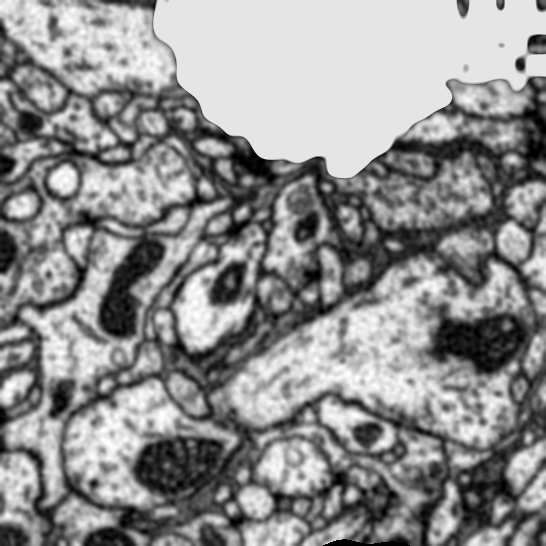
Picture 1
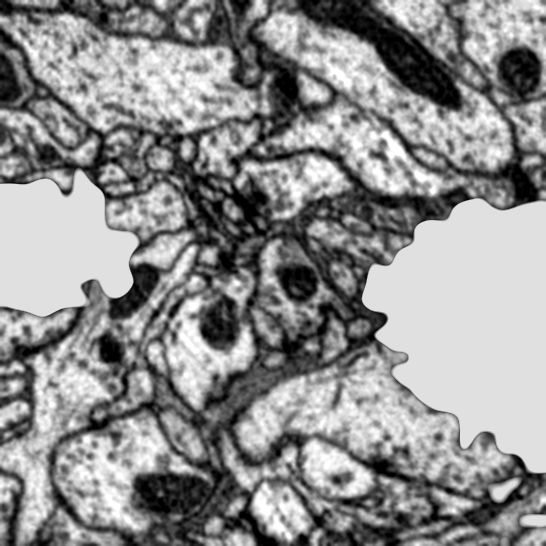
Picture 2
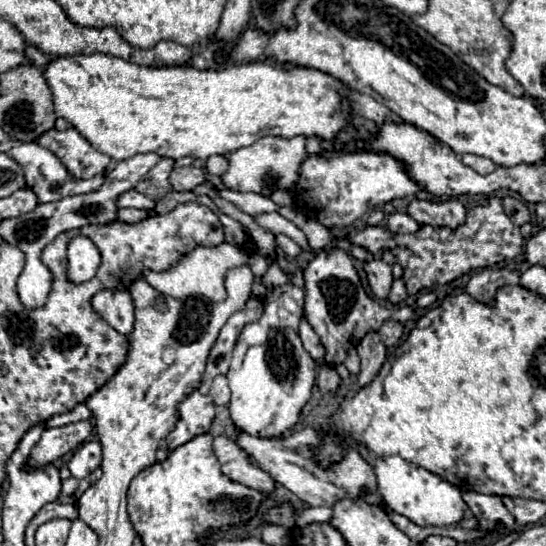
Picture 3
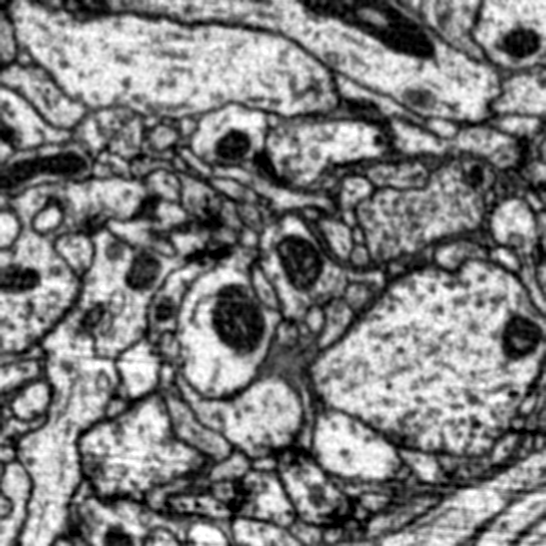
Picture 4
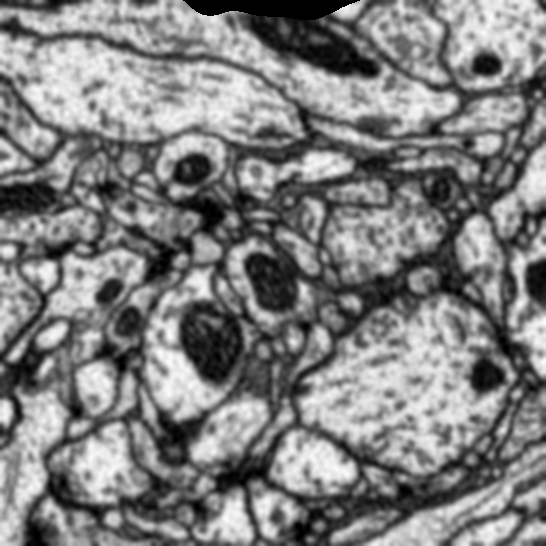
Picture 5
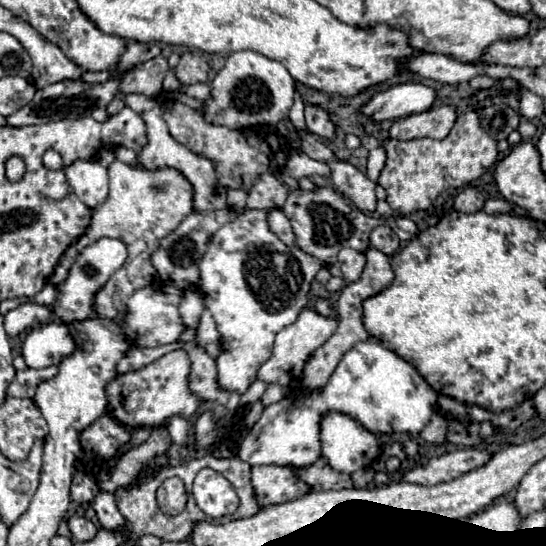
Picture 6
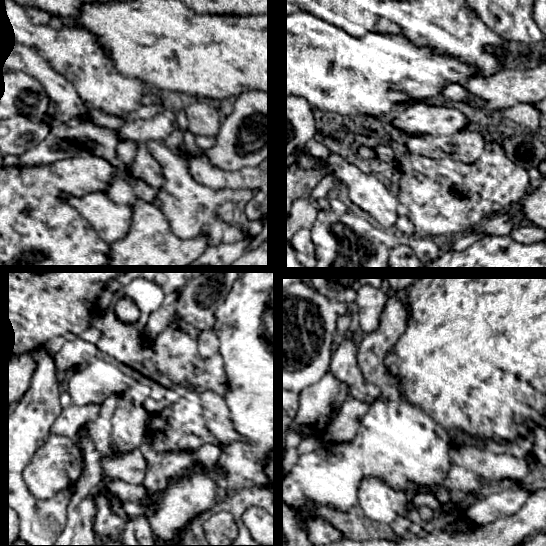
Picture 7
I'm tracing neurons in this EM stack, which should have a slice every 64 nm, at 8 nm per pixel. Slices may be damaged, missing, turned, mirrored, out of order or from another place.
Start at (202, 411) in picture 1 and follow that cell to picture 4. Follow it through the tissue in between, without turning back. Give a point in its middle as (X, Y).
(185, 427)

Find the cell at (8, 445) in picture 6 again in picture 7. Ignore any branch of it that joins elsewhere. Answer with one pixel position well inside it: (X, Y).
(59, 465)

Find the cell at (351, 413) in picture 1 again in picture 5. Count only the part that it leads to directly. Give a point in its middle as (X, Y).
(305, 462)

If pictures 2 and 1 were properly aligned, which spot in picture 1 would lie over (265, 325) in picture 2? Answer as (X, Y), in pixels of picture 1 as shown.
(269, 284)

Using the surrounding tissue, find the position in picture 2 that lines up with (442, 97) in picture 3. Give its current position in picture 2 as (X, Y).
(399, 82)

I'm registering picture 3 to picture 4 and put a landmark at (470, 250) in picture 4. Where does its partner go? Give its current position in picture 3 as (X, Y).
(502, 275)

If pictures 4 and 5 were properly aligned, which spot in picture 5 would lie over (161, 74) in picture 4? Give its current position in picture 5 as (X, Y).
(124, 98)

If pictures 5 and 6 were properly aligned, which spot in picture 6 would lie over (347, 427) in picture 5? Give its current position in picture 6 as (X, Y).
(416, 349)

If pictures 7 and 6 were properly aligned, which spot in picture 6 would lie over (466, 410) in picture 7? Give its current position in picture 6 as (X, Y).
(462, 375)

